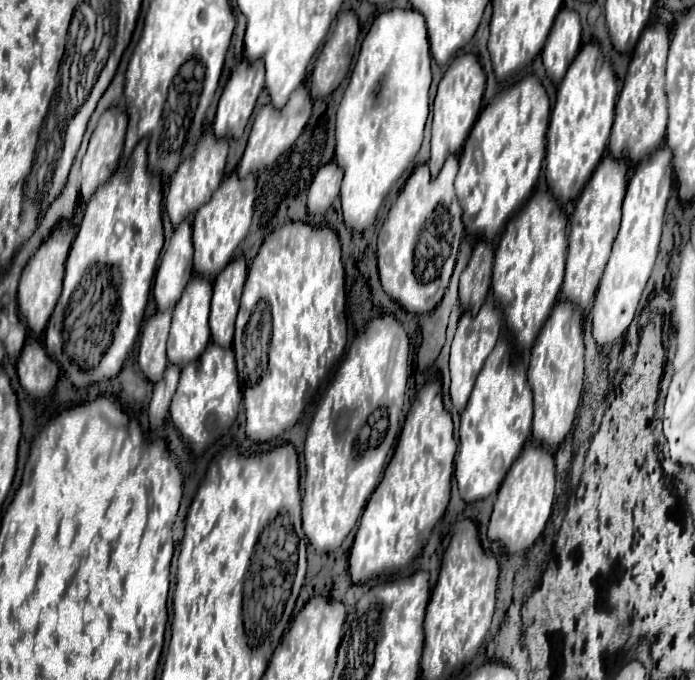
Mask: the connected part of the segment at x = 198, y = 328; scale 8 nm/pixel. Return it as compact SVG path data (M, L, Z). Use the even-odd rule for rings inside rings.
M194 276L190 284L186 286L186 292L182 294L180 302L174 308L172 314L172 328L170 328L170 340L168 340L168 360L174 366L186 366L202 356L210 342L210 328L208 328L208 314L210 314L210 298L212 298L212 284L206 284L206 280L198 280Z

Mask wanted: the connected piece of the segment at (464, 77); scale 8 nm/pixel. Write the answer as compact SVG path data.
M462 54L458 56L448 72L444 74L440 86L438 86L438 94L434 100L434 122L432 122L432 158L430 158L430 170L432 176L436 178L438 172L444 166L444 160L448 156L460 154L478 114L482 108L482 94L484 94L484 70L480 66L480 62L476 60L474 54Z

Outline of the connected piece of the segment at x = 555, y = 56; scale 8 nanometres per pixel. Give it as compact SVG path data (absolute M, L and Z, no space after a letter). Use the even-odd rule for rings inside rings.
M562 8L546 40L546 48L542 50L546 76L554 84L562 82L568 66L572 64L580 50L580 42L582 42L580 16L570 8Z

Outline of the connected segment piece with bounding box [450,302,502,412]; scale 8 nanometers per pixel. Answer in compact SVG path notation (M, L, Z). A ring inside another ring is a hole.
M486 302L478 316L472 314L464 314L458 322L458 330L452 342L452 352L450 352L450 374L452 374L452 382L450 382L450 396L454 406L462 412L468 404L470 392L474 388L474 382L484 366L484 360L488 358L488 354L492 352L492 348L496 346L498 338L502 332L502 314L498 314L498 310L494 308L494 302Z

